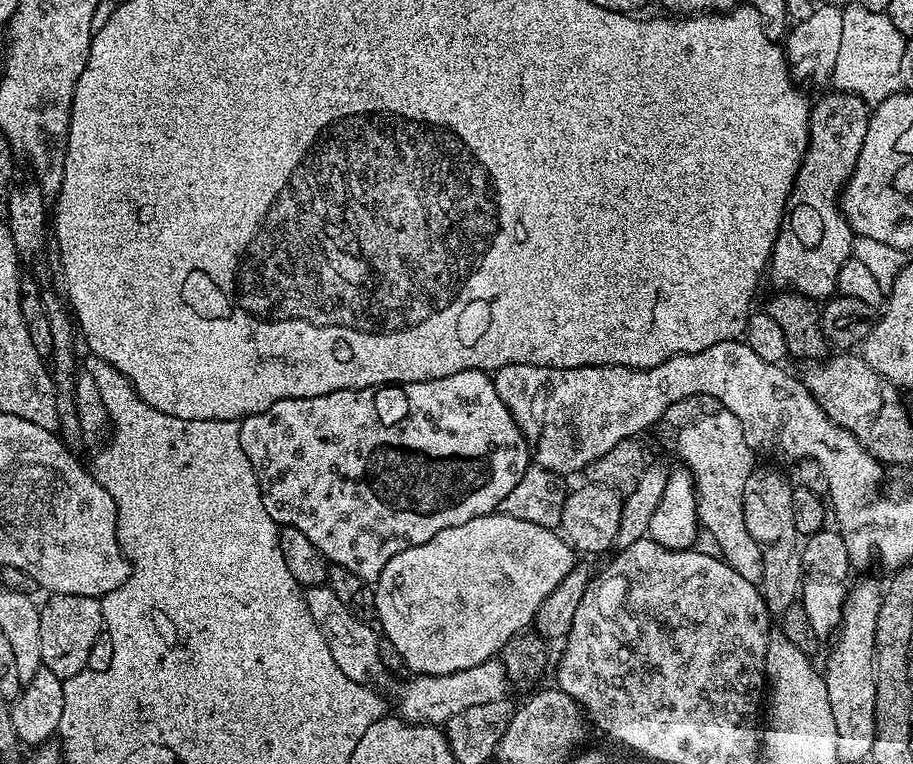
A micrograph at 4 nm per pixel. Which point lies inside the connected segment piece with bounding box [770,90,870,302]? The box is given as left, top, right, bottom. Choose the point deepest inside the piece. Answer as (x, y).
(814, 240)

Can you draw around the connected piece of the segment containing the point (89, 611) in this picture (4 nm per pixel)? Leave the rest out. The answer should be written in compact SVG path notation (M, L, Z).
M52 594L45 604L39 605L42 626L42 665L61 680L68 680L74 674L85 671L90 658L90 649L105 631L102 606L94 596L78 594Z

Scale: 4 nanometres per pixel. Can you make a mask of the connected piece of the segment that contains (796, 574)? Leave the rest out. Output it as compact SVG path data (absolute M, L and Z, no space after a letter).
M759 465L753 467L743 490L743 521L750 536L764 548L761 551L763 578L760 589L769 613L774 616L781 616L799 599L804 580L803 551L791 509L793 487L785 473Z

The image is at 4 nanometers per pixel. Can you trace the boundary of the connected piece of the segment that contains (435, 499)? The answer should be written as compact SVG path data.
M462 370L453 376L414 382L413 384L389 384L375 388L343 388L330 394L322 394L318 398L294 398L279 400L270 406L270 410L262 410L253 416L245 416L239 421L240 445L256 472L256 480L260 483L260 497L266 514L277 526L287 526L294 530L302 530L314 546L328 559L329 565L350 570L350 574L358 574L358 578L374 582L386 570L386 562L394 558L394 554L402 554L402 550L410 550L410 546L422 546L422 542L430 542L434 534L442 530L450 530L450 526L462 526L462 522L470 522L476 516L490 516L499 509L502 498L518 486L522 474L530 467L528 443L522 430L514 422L510 410L498 398L496 381L487 372Z

